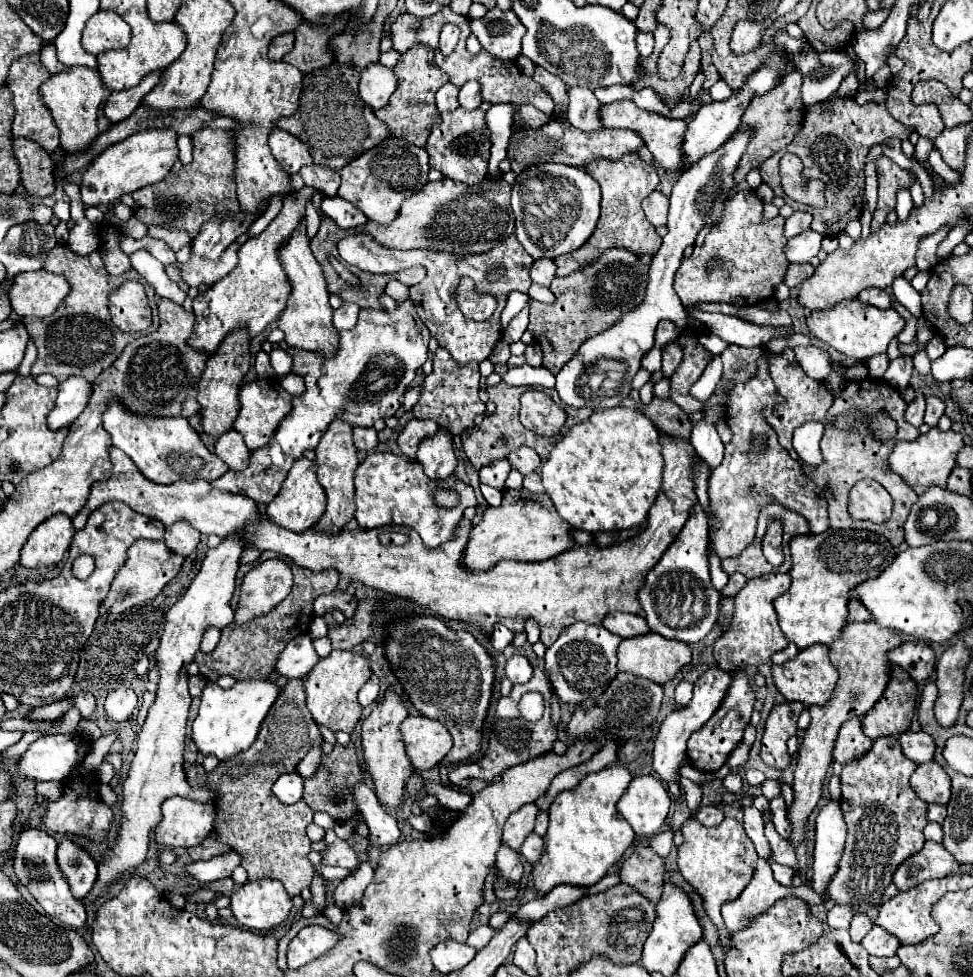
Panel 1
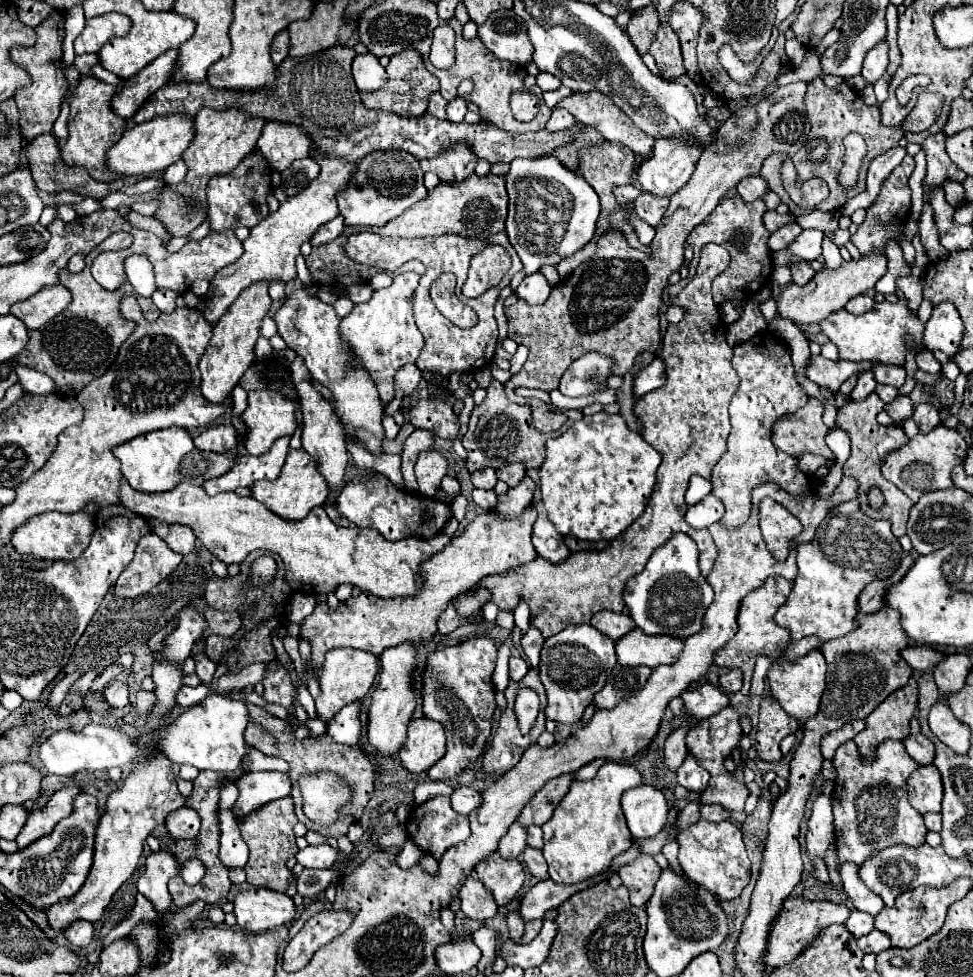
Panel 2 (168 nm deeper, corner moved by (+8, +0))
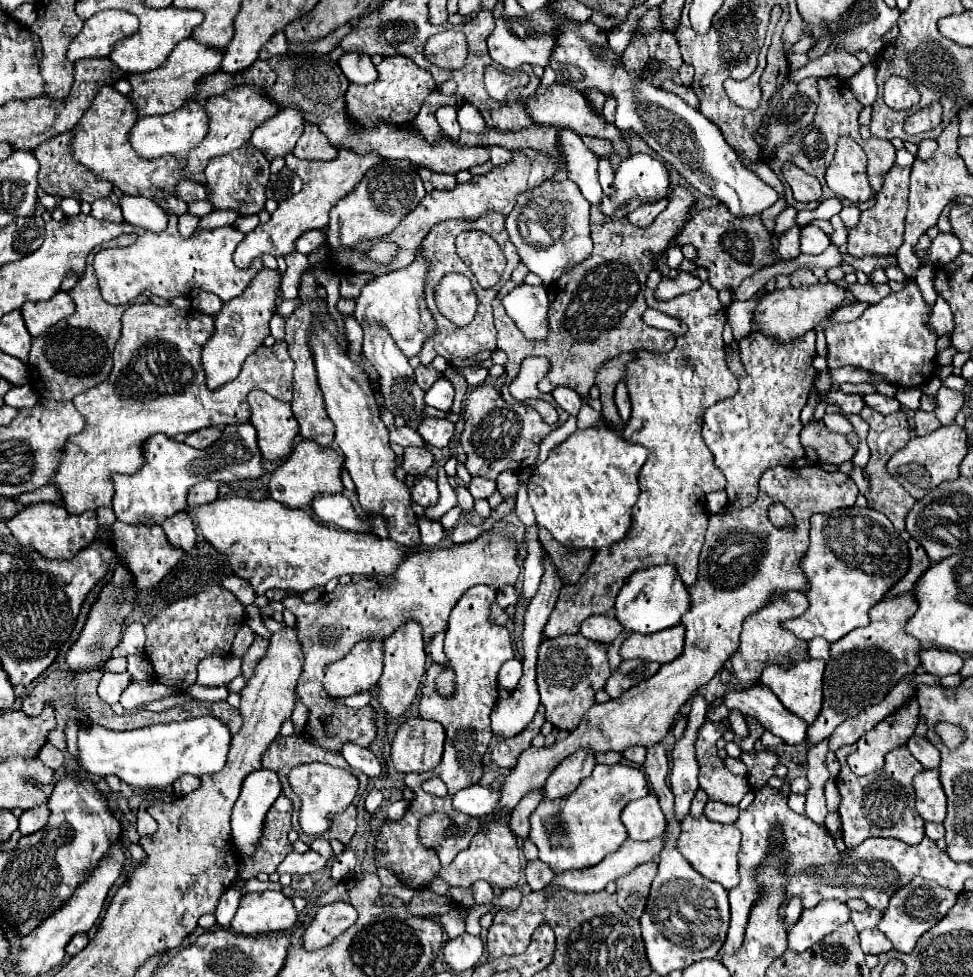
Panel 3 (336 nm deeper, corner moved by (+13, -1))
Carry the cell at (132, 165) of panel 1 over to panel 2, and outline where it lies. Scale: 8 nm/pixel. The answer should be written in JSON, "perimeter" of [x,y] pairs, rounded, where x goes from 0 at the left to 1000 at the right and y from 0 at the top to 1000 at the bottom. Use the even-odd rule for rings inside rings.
{"perimeter":[[[174,117],[174,119],[157,121],[153,125],[139,127],[112,154],[110,170],[128,182],[153,180],[157,176],[165,176],[172,170],[176,170],[178,166],[186,164],[188,156],[194,151],[196,143],[198,143],[198,139],[200,139],[200,127],[198,127],[198,119],[194,119],[194,117]]]}

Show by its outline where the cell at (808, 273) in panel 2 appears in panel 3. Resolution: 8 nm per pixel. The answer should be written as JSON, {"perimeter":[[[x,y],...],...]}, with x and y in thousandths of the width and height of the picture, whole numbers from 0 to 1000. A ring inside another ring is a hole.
{"perimeter":[[[820,275],[812,281],[812,292],[814,294],[824,294],[824,292],[835,292],[841,290],[841,284],[832,275]]]}

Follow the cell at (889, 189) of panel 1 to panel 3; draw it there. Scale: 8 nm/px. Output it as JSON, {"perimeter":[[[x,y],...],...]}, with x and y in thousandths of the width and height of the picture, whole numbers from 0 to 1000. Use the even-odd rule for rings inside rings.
{"perimeter":[[[919,169],[913,179],[909,179],[909,189],[900,200],[900,210],[892,216],[886,216],[884,228],[872,236],[872,259],[876,263],[913,263],[921,261],[923,253],[929,247],[929,222],[933,214],[933,189],[935,189],[935,171]]]}

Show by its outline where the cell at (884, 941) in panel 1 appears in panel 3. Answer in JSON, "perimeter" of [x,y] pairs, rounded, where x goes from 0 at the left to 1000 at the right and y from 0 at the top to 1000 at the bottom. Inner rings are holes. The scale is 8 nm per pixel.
{"perimeter":[[[902,951],[886,953],[884,955],[884,967],[886,967],[888,975],[896,975],[896,977],[902,977],[902,975],[917,971],[917,965]]]}

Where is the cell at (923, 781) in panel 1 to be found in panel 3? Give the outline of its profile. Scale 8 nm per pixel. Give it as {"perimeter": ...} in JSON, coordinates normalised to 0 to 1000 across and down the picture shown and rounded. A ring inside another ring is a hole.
{"perimeter":[[[950,787],[939,795],[941,830],[950,840],[968,842],[972,836],[972,814],[964,797],[964,787]]]}

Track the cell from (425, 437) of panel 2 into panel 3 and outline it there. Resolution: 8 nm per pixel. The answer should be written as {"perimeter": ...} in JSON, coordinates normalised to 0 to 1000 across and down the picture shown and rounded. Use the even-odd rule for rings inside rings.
{"perimeter":[[[417,458],[415,460],[415,470],[413,470],[413,480],[417,486],[432,488],[438,484],[438,480],[446,474],[446,466],[438,458]]]}

